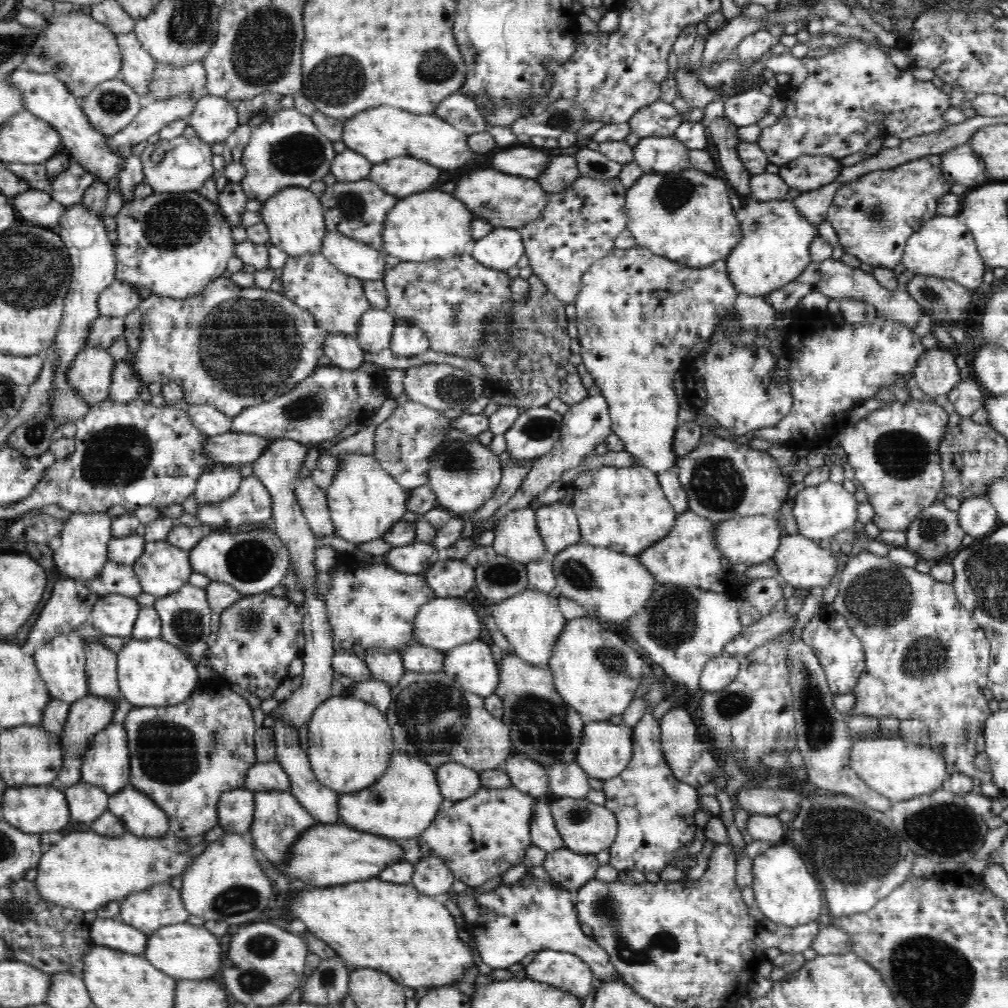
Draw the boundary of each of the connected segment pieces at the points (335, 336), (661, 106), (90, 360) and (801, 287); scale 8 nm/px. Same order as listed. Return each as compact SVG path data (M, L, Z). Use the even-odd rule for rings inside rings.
M328 332L324 348L331 364L342 370L358 370L365 360L364 350L354 336Z
M658 99L641 108L628 120L630 129L641 138L674 137L674 132L682 124L682 115L668 102Z
M85 347L74 356L68 380L89 404L109 400L114 362L107 348Z
M832 257L820 262L811 261L798 279L786 284L785 288L772 292L765 298L777 314L784 314L794 310L800 304L800 300L810 292L821 292L827 297L836 300L855 298L860 302L871 304L875 307L878 316L904 323L916 336L923 337L933 334L935 321L923 311L923 308L912 298L912 295L907 290L900 291L897 288L888 290L874 278L873 273L850 267L841 260L832 259Z

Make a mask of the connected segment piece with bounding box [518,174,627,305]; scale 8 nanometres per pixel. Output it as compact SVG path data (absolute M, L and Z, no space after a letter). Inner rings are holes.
M580 174L580 178L570 187L562 193L547 194L549 200L546 200L546 209L542 212L541 219L526 224L526 227L518 228L524 243L524 254L528 257L533 274L540 277L549 291L564 305L574 304L581 290L582 275L595 260L601 259L615 248L615 238L627 228L625 209L627 189L618 177L596 180Z

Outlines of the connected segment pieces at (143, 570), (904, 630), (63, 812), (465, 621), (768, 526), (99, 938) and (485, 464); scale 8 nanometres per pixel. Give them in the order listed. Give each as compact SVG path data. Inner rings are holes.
M166 541L147 542L142 556L133 564L143 592L164 597L188 583L193 568L189 551Z
M861 551L856 555L850 556L840 574L837 588L839 591L832 602L833 607L838 611L838 614L841 614L846 619L846 624L861 640L866 655L865 672L862 672L862 677L858 680L857 688L854 688L854 692L852 692L856 697L855 706L848 714L842 715L844 721L847 723L850 716L856 714L875 716L877 718L895 717L899 720L921 720L927 727L927 734L930 735L930 746L944 757L946 770L948 770L949 774L964 773L972 778L978 778L981 783L990 783L992 781L990 770L984 772L974 764L975 756L978 754L978 750L976 750L976 738L980 734L983 734L983 724L986 717L991 715L988 701L982 693L982 690L987 687L988 682L990 641L986 639L984 629L974 620L971 612L967 608L964 608L958 600L953 585L936 580L929 574L922 574L915 568L896 565L888 556L880 557L869 551Z
M52 785L42 787L7 787L2 796L2 818L22 832L28 834L44 834L44 832L55 832L62 830L70 824L70 810L68 801L63 791Z
M436 597L418 610L416 639L418 639L418 643L424 646L437 648L445 652L450 651L456 646L478 640L480 634L482 634L482 630L484 630L482 618L478 616L476 608L472 604L464 602L464 598Z
M770 513L722 520L715 526L715 537L718 537L718 549L730 564L743 562L747 567L772 559L783 538L780 523Z
M97 918L91 924L90 933L96 946L126 954L144 955L149 942L149 934L124 924L120 918Z
M447 439L442 452L430 460L429 485L436 493L437 506L450 510L454 515L477 511L497 490L502 477L502 466L488 446L480 442L463 442Z

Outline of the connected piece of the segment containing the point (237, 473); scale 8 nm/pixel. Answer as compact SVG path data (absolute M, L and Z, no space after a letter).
M238 465L216 466L206 472L194 488L198 504L221 504L230 499L242 482L242 474Z

